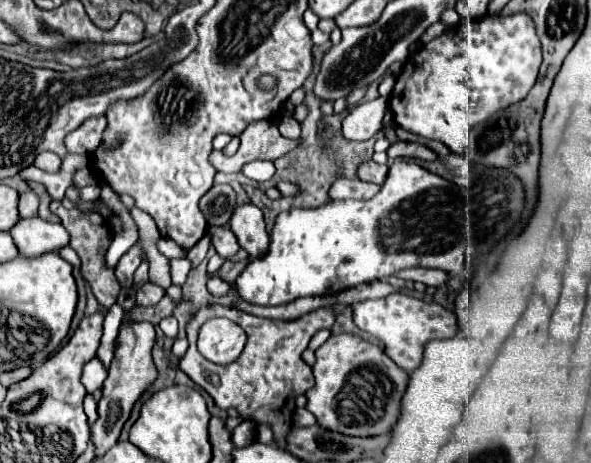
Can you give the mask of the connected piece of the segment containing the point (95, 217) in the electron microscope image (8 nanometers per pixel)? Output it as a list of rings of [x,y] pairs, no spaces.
[[[52,201],[50,204],[50,210],[61,219],[61,223],[67,227],[69,235],[71,235],[71,247],[77,251],[77,255],[81,257],[81,273],[83,277],[87,279],[93,295],[97,297],[99,305],[109,309],[115,299],[117,299],[117,293],[121,291],[121,285],[115,277],[115,269],[113,267],[107,267],[107,261],[105,261],[105,255],[107,255],[107,249],[113,241],[113,233],[111,233],[111,227],[107,223],[105,217],[101,217],[99,213],[95,211],[81,211],[81,209],[65,209],[62,202]]]

